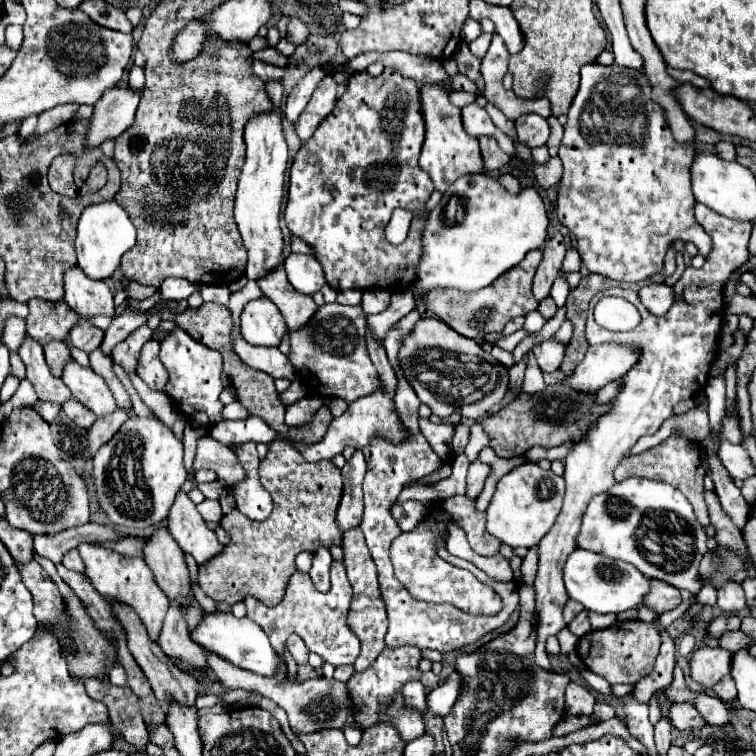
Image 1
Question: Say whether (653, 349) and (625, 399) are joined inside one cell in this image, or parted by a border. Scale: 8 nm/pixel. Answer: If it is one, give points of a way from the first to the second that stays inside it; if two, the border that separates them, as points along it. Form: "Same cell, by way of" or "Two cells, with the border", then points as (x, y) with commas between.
Same cell, by way of (651, 386), (635, 399)

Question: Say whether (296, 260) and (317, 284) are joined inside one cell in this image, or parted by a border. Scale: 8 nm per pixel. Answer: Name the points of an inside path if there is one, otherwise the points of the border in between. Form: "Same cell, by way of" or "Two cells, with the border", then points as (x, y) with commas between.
Same cell, by way of (302, 275)

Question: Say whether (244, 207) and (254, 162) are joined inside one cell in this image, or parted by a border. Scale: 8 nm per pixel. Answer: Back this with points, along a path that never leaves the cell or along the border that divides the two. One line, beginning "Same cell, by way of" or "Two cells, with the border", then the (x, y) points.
Same cell, by way of (247, 178)

